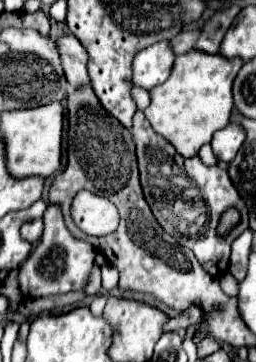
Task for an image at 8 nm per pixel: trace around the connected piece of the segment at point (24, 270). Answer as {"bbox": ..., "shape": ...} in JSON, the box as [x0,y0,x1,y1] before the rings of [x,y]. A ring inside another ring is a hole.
{"bbox":[19,202,95,298],"shape":[[[49,202],[45,214],[45,230],[41,236],[41,242],[33,250],[33,254],[23,262],[19,268],[19,284],[25,298],[39,298],[39,296],[55,296],[55,294],[67,294],[71,290],[83,290],[87,276],[95,262],[95,248],[89,242],[77,240],[63,222],[63,212],[59,204]]]}

